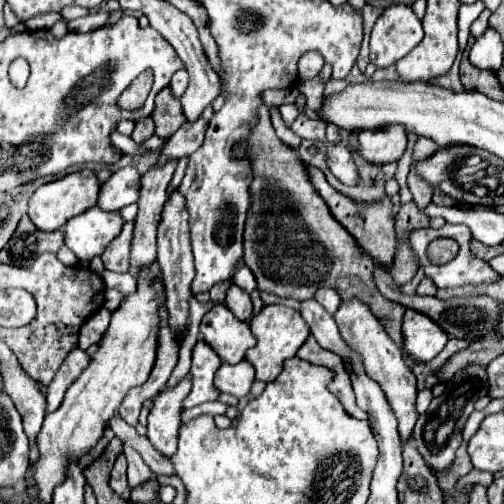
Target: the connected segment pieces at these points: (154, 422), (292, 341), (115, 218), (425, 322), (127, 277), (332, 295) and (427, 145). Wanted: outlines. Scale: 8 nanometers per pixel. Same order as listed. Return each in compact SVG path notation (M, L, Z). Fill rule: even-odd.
M190 374L184 376L174 388L162 388L152 398L152 408L148 414L148 440L154 444L158 452L164 456L172 456L178 444L178 430L180 430L180 414L182 414L182 400L190 392Z
M284 304L264 306L262 312L250 320L250 328L258 338L258 344L246 352L246 360L256 368L256 380L262 380L262 382L272 382L282 372L284 360L294 358L298 348L310 336L310 330L304 318L300 318L300 312Z
M98 206L68 220L64 228L66 246L80 258L90 262L94 256L102 256L106 246L120 234L122 216L118 212L104 212Z
M416 310L404 312L402 354L416 364L430 362L448 342L448 334L436 322Z
M104 270L102 280L106 284L106 288L116 288L120 290L124 296L136 290L136 272L126 272L126 274L114 274Z
M320 288L320 290L316 292L314 300L316 300L318 304L322 304L330 314L334 314L334 312L338 310L338 306L340 306L340 296L338 296L338 292L332 290L332 288Z
M418 138L416 146L414 146L412 162L418 162L418 158L428 158L434 150L438 150L438 146L430 138Z

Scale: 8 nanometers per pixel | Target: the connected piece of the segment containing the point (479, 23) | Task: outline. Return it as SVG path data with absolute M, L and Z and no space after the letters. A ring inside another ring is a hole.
M487 8L482 11L480 16L472 23L470 27L471 35L478 37L482 35L485 30L489 27L489 18L492 12Z

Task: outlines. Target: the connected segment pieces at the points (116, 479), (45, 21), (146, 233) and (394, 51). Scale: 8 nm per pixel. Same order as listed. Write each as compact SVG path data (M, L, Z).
M120 454L114 462L114 468L112 468L112 474L110 474L110 486L124 500L130 498L130 486L128 486L128 480L126 480L126 458L124 458L124 454Z
M40 14L34 20L26 20L24 26L28 30L50 30L58 20L60 20L60 14Z
M168 160L166 164L154 164L142 176L142 190L138 200L136 230L132 240L132 270L140 270L156 262L156 230L160 222L160 212L166 202L166 190L174 176L178 160Z
M390 6L376 20L370 36L370 62L386 68L404 58L420 40L422 24L410 6Z

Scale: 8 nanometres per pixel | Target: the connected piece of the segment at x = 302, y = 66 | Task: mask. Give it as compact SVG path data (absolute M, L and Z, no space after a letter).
M306 52L298 60L298 76L302 80L304 78L314 78L314 76L320 74L322 66L324 66L324 58L318 52Z

